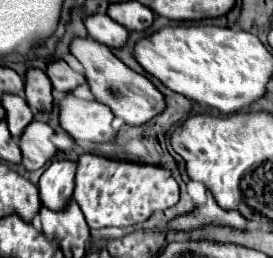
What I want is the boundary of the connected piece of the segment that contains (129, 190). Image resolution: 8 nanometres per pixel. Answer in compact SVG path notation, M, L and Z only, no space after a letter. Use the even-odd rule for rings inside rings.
M84 153L78 159L74 201L80 205L88 227L131 227L141 225L156 211L175 205L180 198L179 185L172 173L160 165L116 161Z

